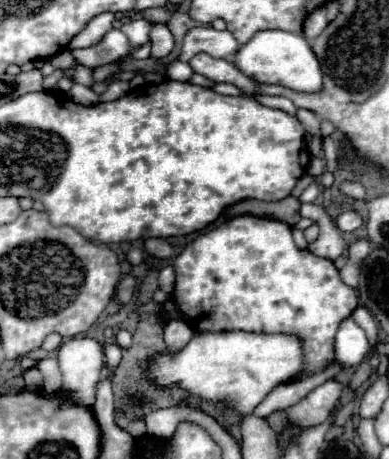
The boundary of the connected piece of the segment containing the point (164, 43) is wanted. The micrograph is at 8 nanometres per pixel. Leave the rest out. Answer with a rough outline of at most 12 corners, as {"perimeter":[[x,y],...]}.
{"perimeter":[[166,24],[150,32],[151,58],[167,56],[175,46]]}

